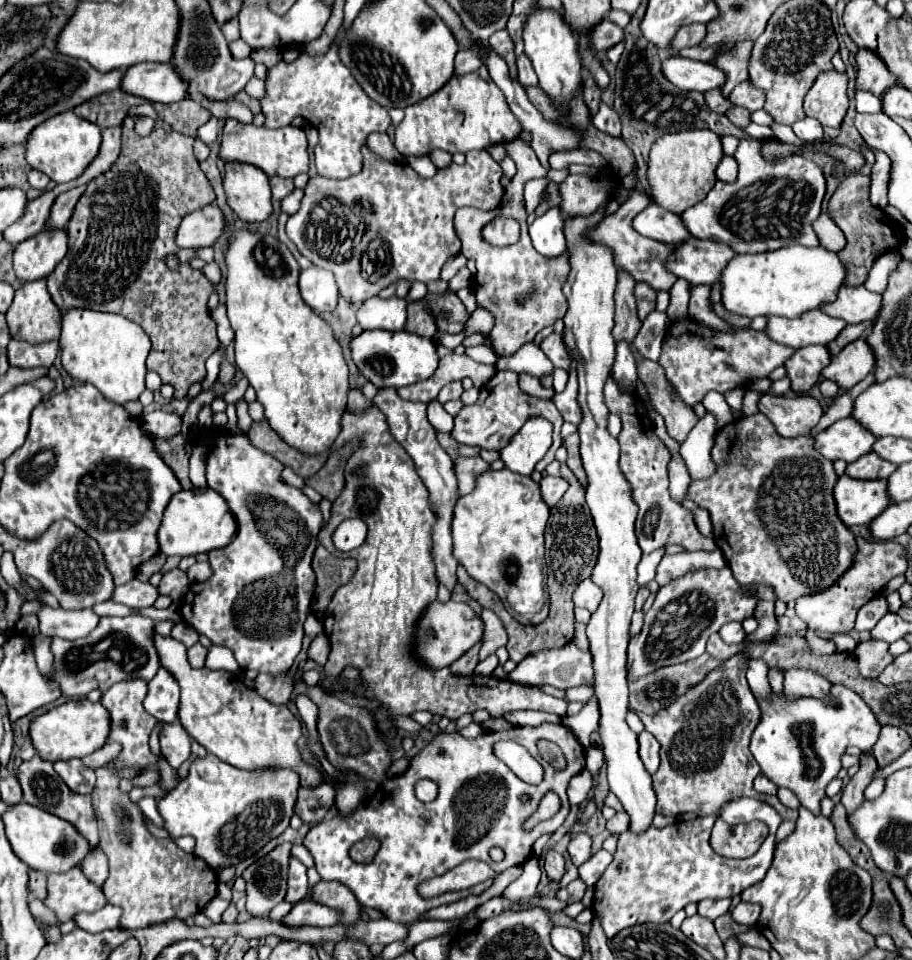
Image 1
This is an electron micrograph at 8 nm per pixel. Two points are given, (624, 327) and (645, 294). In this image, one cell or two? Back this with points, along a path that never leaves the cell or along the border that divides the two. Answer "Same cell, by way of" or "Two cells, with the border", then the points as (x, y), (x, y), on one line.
Two cells, with the border (636, 282), (634, 288), (634, 296), (636, 299), (636, 310), (639, 319), (641, 320)

